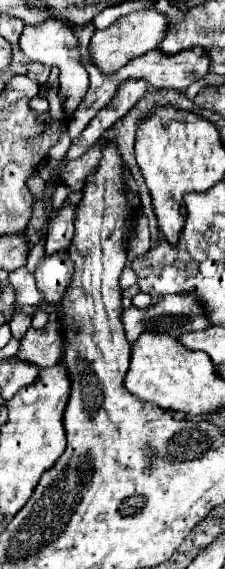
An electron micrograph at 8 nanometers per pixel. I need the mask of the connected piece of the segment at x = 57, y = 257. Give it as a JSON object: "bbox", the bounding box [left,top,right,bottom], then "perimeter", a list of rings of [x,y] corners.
{"bbox":[34,251,72,301],"perimeter":[[[68,251],[46,255],[36,265],[34,277],[38,289],[44,293],[44,301],[60,301],[68,289],[68,283],[72,281],[72,263],[68,263]]]}

